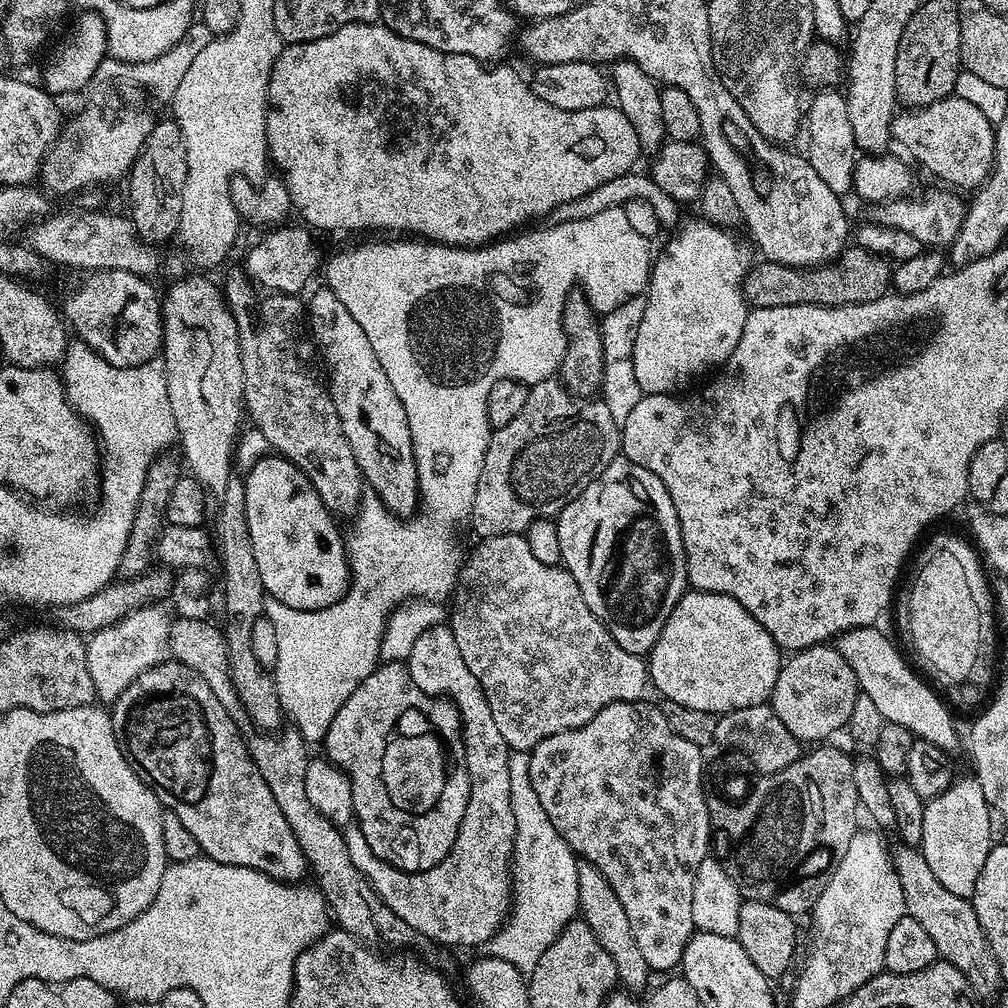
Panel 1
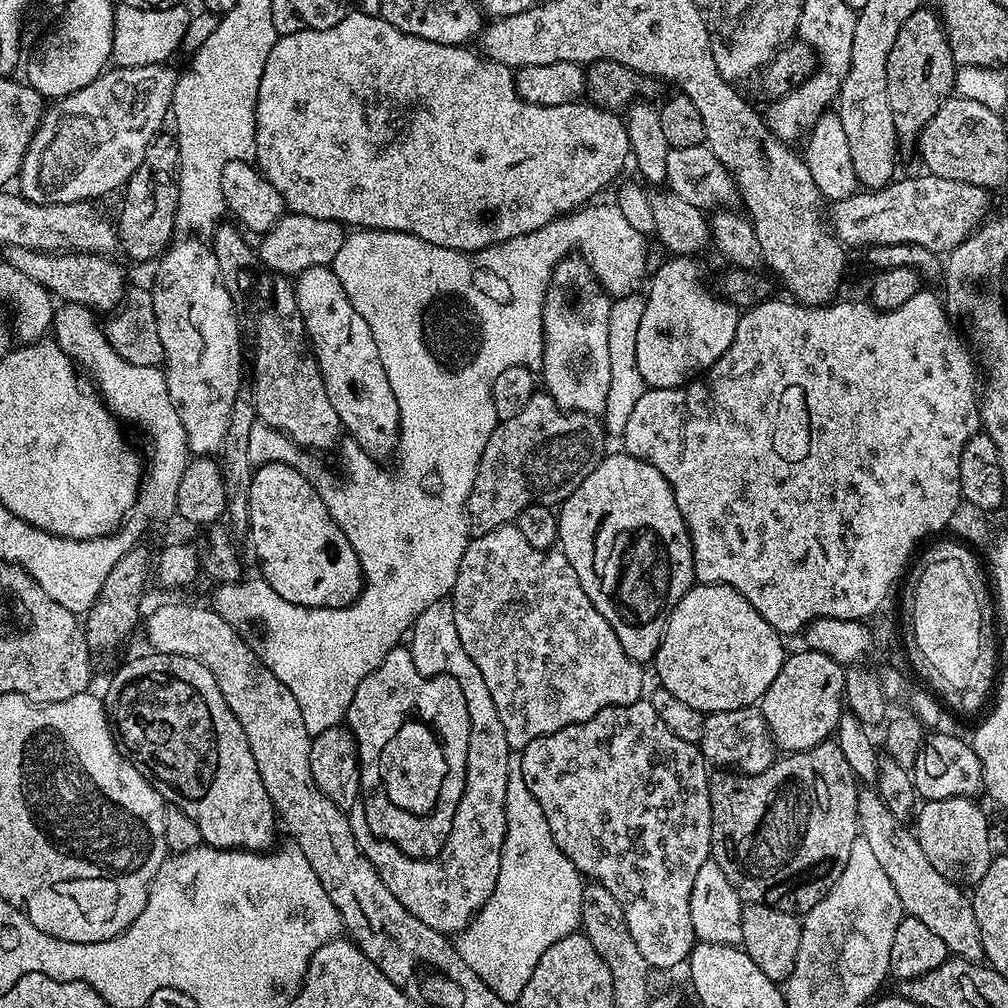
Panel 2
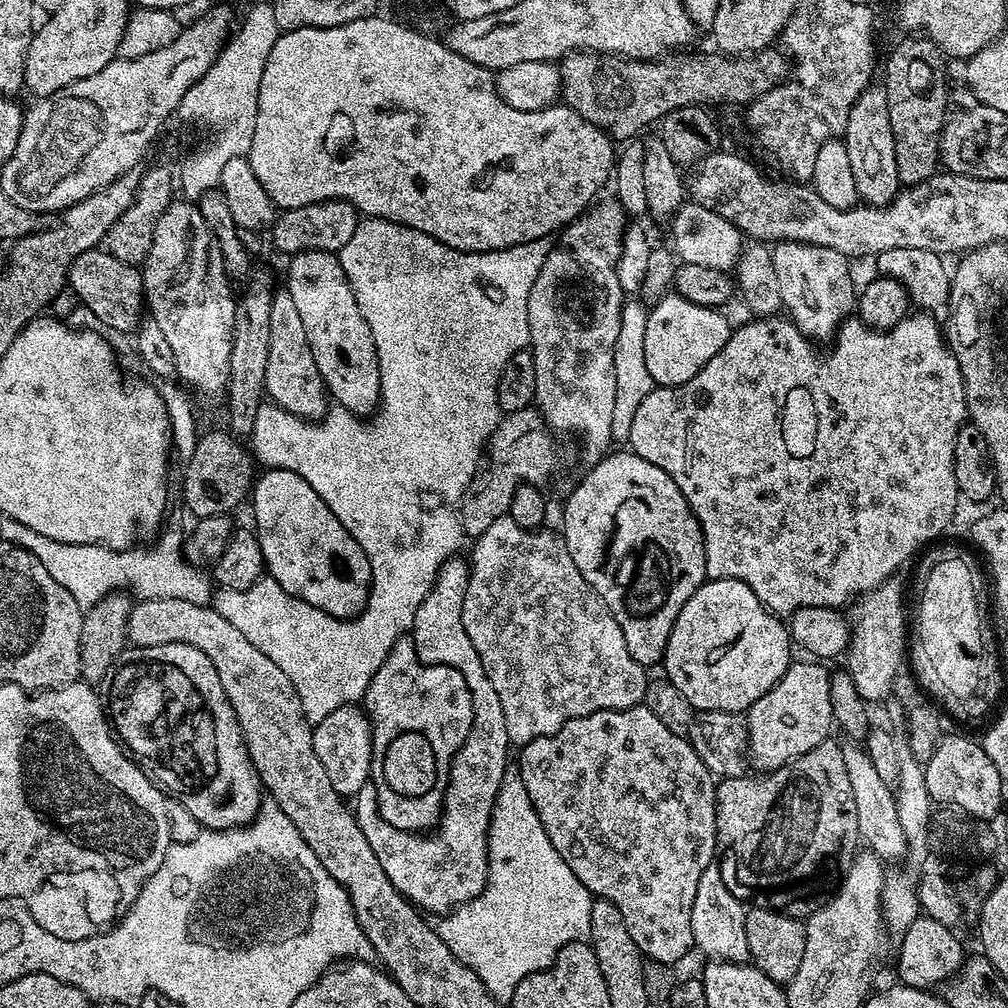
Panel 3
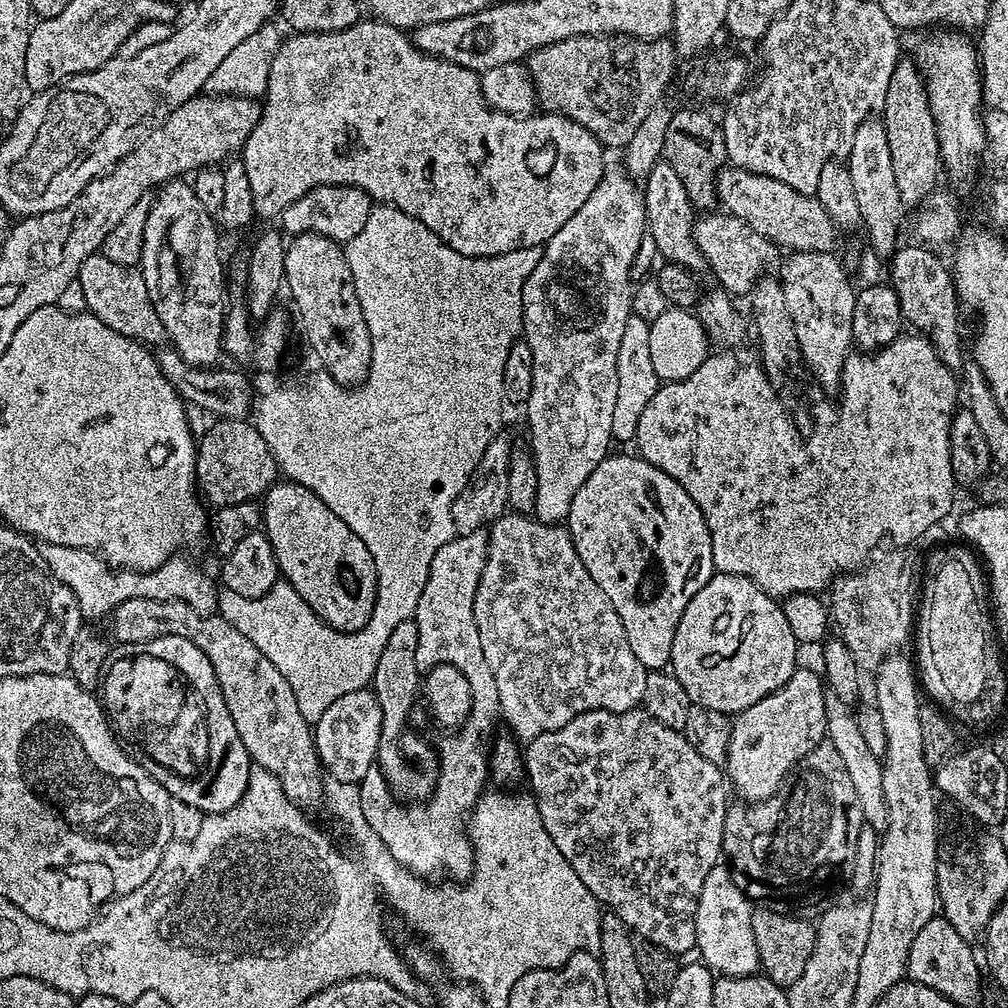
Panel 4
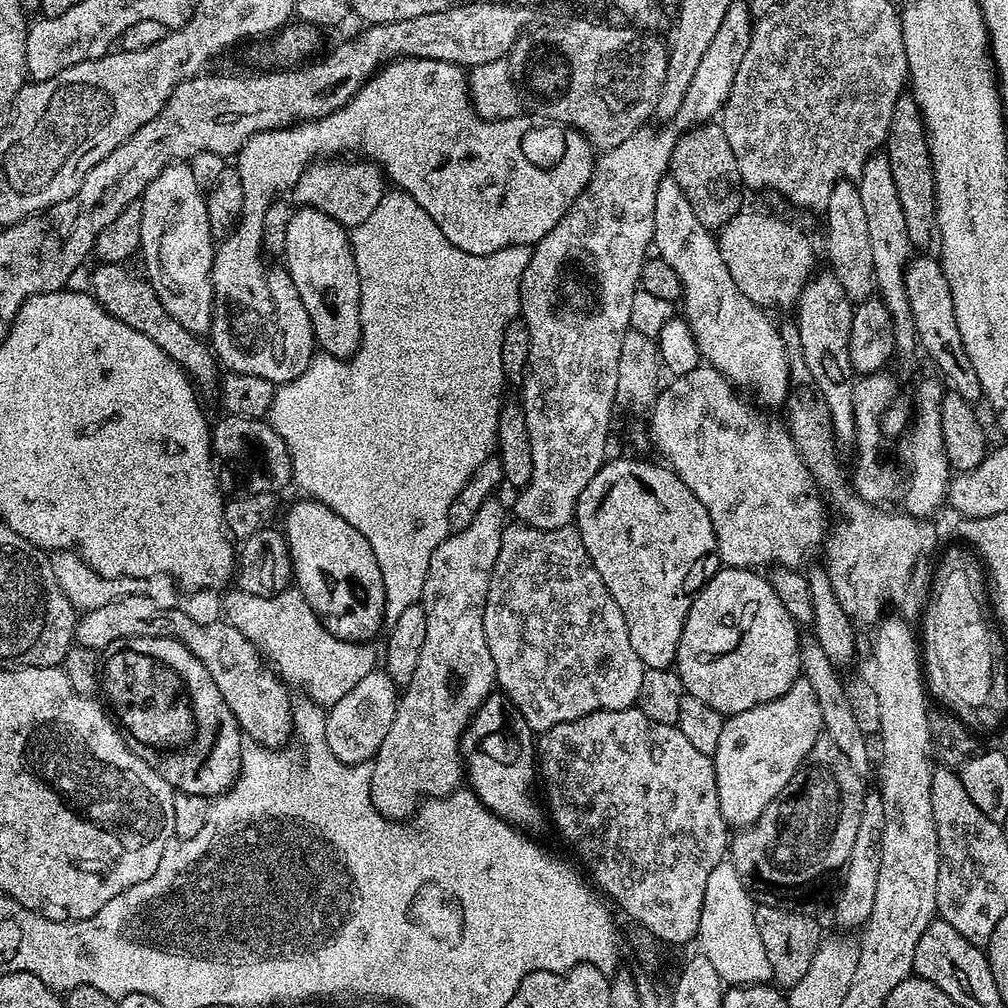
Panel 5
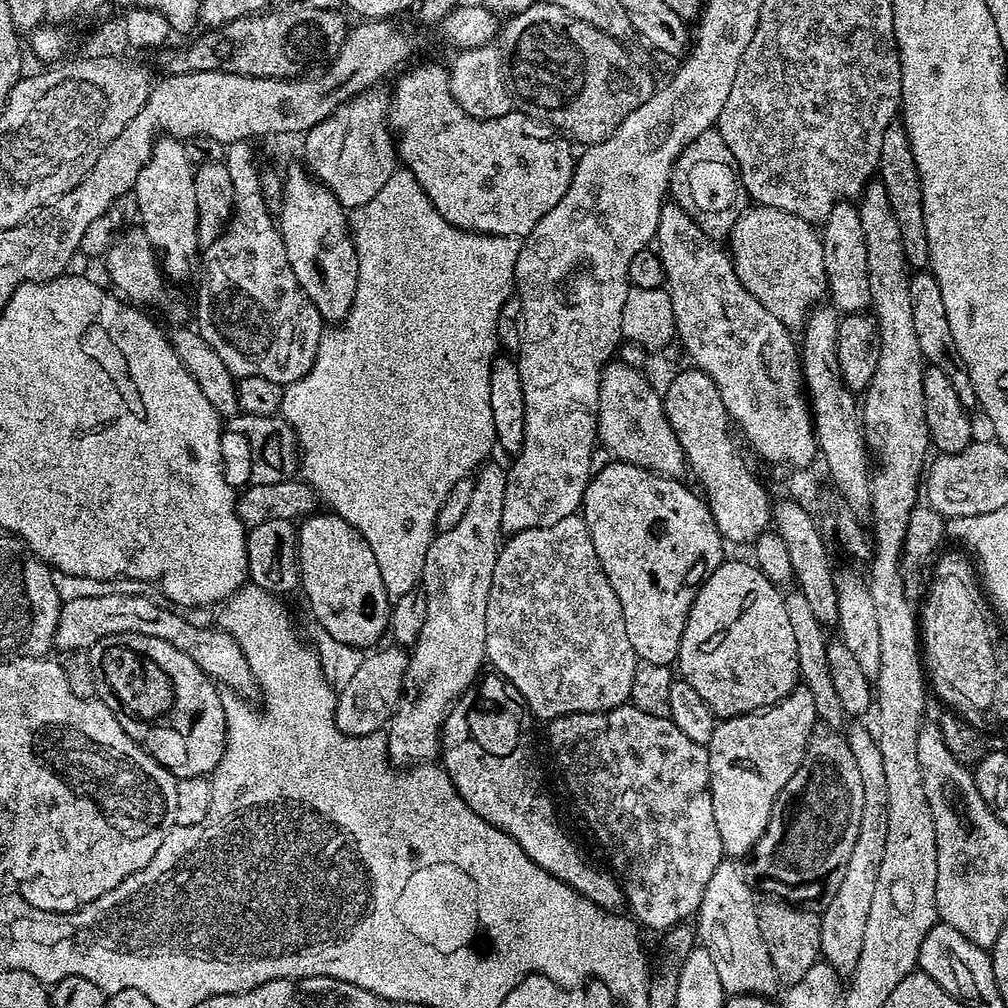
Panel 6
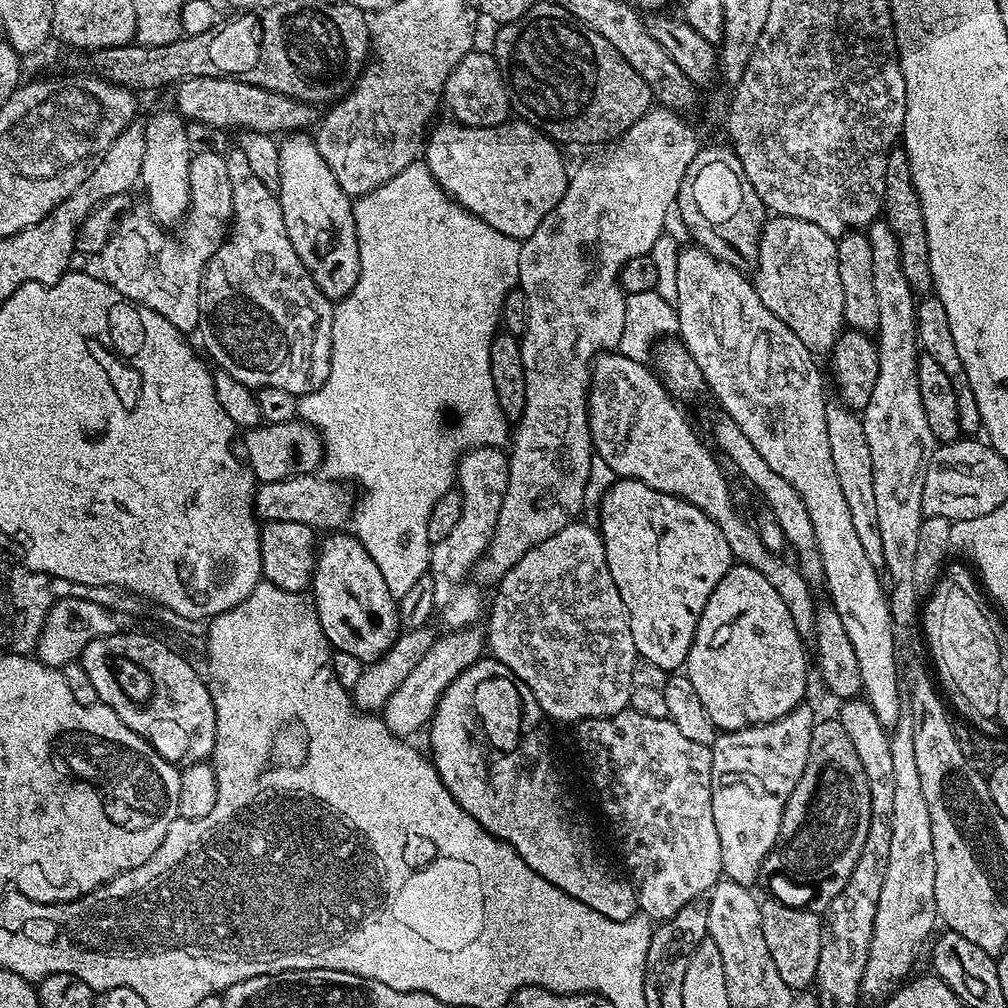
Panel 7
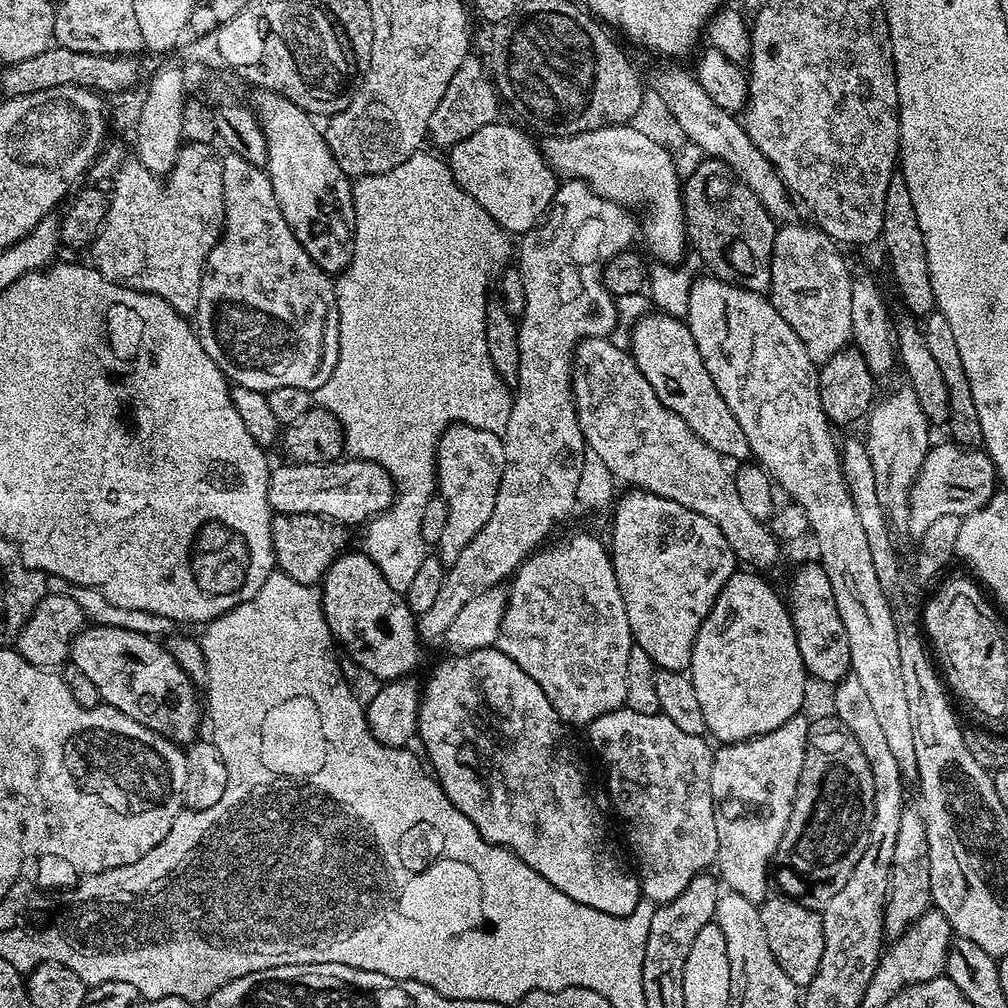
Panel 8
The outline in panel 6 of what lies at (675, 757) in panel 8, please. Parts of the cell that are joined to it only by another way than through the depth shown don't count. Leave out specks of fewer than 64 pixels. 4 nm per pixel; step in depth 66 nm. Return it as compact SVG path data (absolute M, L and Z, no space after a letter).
M631 702L612 708L609 712L579 712L559 716L557 720L551 721L547 728L548 740L552 743L552 752L556 755L561 770L564 771L564 784L568 787L569 794L576 799L576 808L584 815L589 830L596 832L597 842L608 851L608 856L612 859L613 869L611 868L611 871L618 877L618 883L624 890L627 907L629 909L632 907L631 915L645 929L646 927L653 928L657 934L663 934L669 928L676 927L677 924L691 921L691 916L693 919L699 913L702 894L706 894L706 886L710 886L710 878L714 878L714 870L718 870L721 860L726 856L722 838L718 834L718 826L714 822L707 747L698 742L690 742L690 738L686 738L686 734L682 734L682 730L678 730L676 723L669 717L646 714L635 708Z

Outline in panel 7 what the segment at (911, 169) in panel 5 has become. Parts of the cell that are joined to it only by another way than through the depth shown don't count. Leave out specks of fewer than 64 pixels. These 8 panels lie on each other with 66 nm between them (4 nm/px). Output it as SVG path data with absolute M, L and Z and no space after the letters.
M900 146L893 148L886 160L886 194L882 212L900 243L902 270L906 273L906 282L910 282L913 292L917 294L931 293L933 287L930 274L930 242L926 238L926 218L922 218L922 202L918 198L918 190L914 188L908 156Z

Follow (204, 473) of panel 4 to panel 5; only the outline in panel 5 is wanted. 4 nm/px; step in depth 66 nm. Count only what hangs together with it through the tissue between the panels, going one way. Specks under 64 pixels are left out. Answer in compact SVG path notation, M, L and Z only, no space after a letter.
M221 415L221 420L211 425L212 451L224 460L241 460L248 471L247 491L279 493L280 488L293 483L292 459L284 439L277 434L267 419L255 420L241 416Z

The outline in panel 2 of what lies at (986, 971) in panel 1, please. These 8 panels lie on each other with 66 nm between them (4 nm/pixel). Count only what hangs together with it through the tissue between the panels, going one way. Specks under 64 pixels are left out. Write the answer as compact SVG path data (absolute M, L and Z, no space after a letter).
M872 790L861 791L857 795L856 818L859 835L864 836L866 842L870 842L882 870L886 870L886 878L890 878L890 886L894 886L894 890L902 902L905 913L918 918L918 922L923 922L930 930L934 930L934 934L938 934L938 938L942 938L942 942L946 942L952 956L963 956L966 960L979 961L983 957L984 947L980 944L978 918L974 918L972 901L966 892L956 885L959 883L953 882L938 870L934 870L934 866L930 866L930 860L926 858L926 854L922 854L922 846L918 846L915 831L911 827L905 826L898 818L894 818L894 814L890 812L884 799Z

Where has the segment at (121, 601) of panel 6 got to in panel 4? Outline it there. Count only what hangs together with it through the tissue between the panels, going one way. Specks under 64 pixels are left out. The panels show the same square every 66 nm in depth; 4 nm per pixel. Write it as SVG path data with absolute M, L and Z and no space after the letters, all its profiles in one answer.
M130 598L111 613L111 620L116 644L137 644L163 636L181 636L194 642L214 666L230 718L238 726L238 738L242 738L242 746L246 746L253 765L274 773L282 782L286 796L301 807L311 810L319 800L321 803L325 799L326 772L316 752L313 725L302 718L290 682L282 678L274 662L242 630L234 630L219 614L203 616L190 610L186 602L177 600Z

